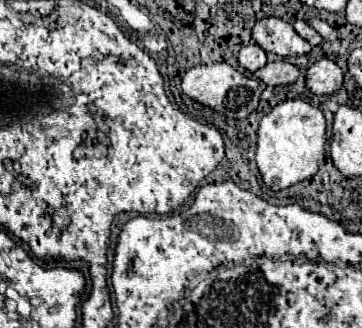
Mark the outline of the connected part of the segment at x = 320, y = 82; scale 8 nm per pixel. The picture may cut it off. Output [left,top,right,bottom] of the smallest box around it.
[305,60,343,94]

